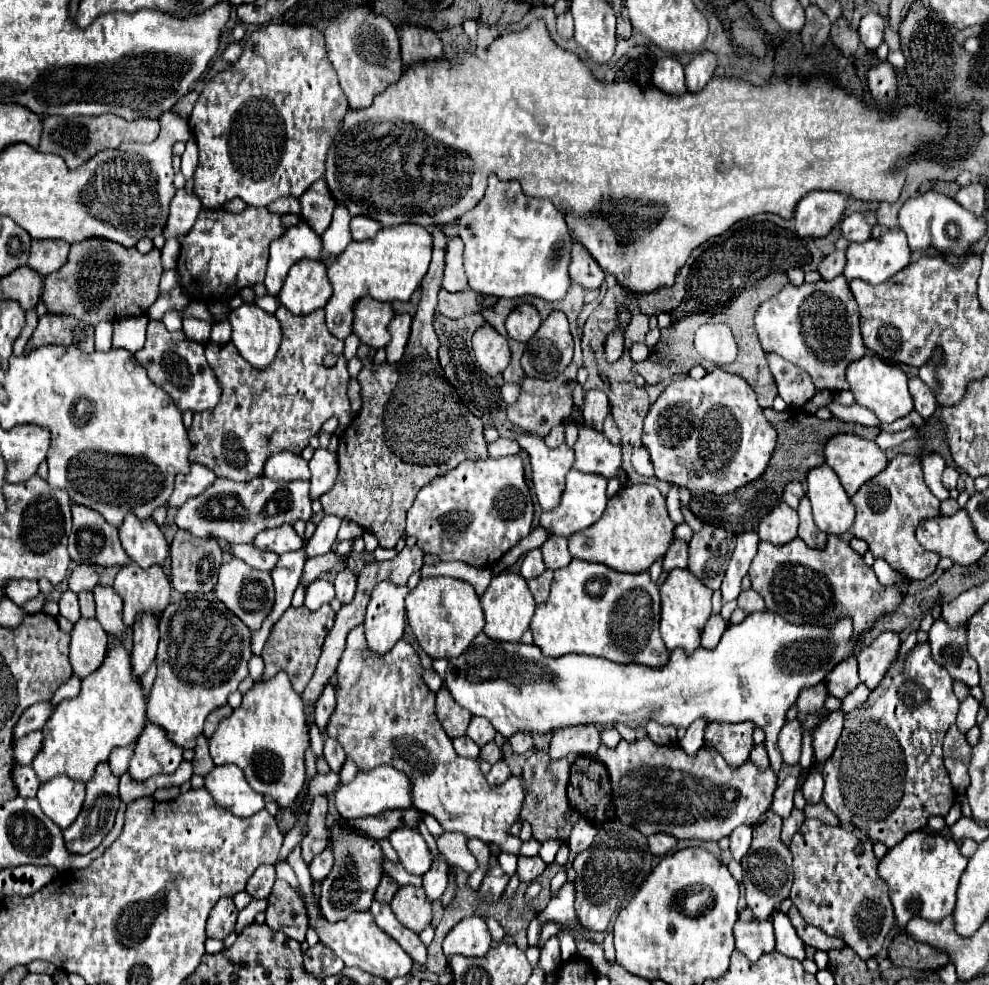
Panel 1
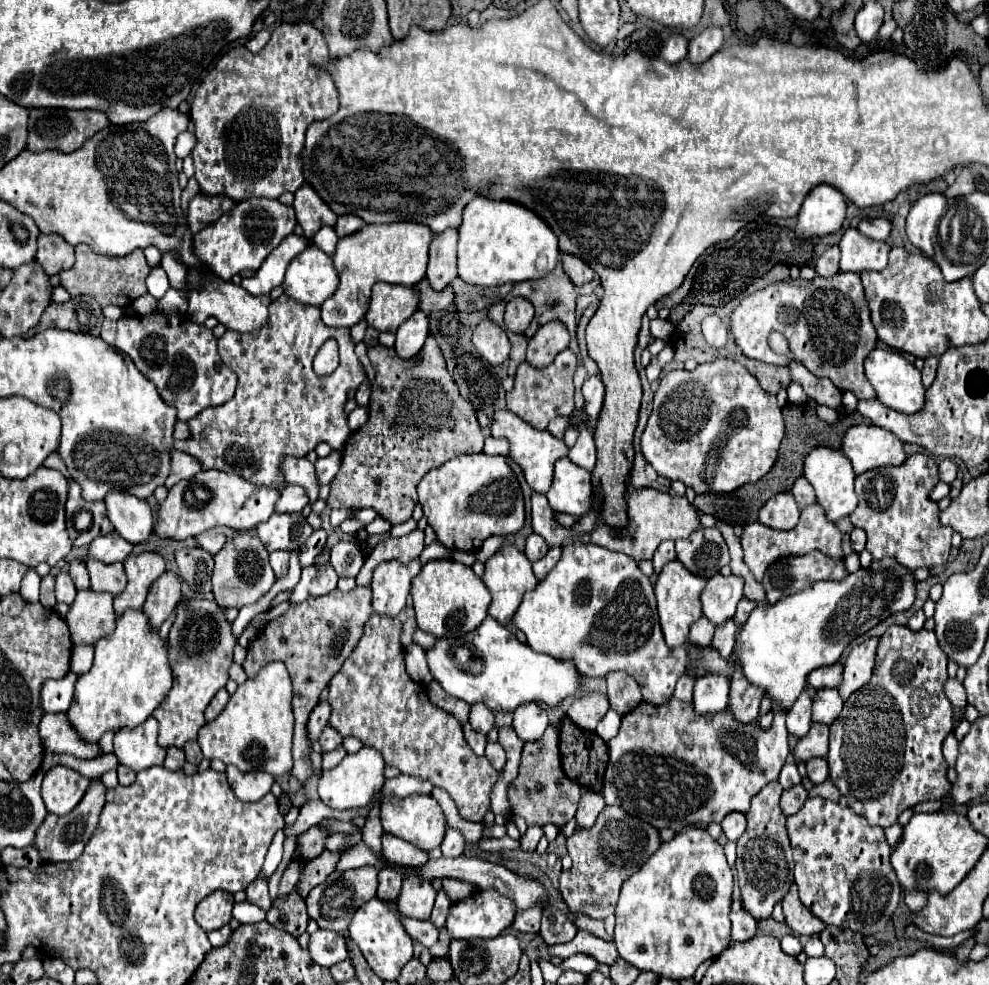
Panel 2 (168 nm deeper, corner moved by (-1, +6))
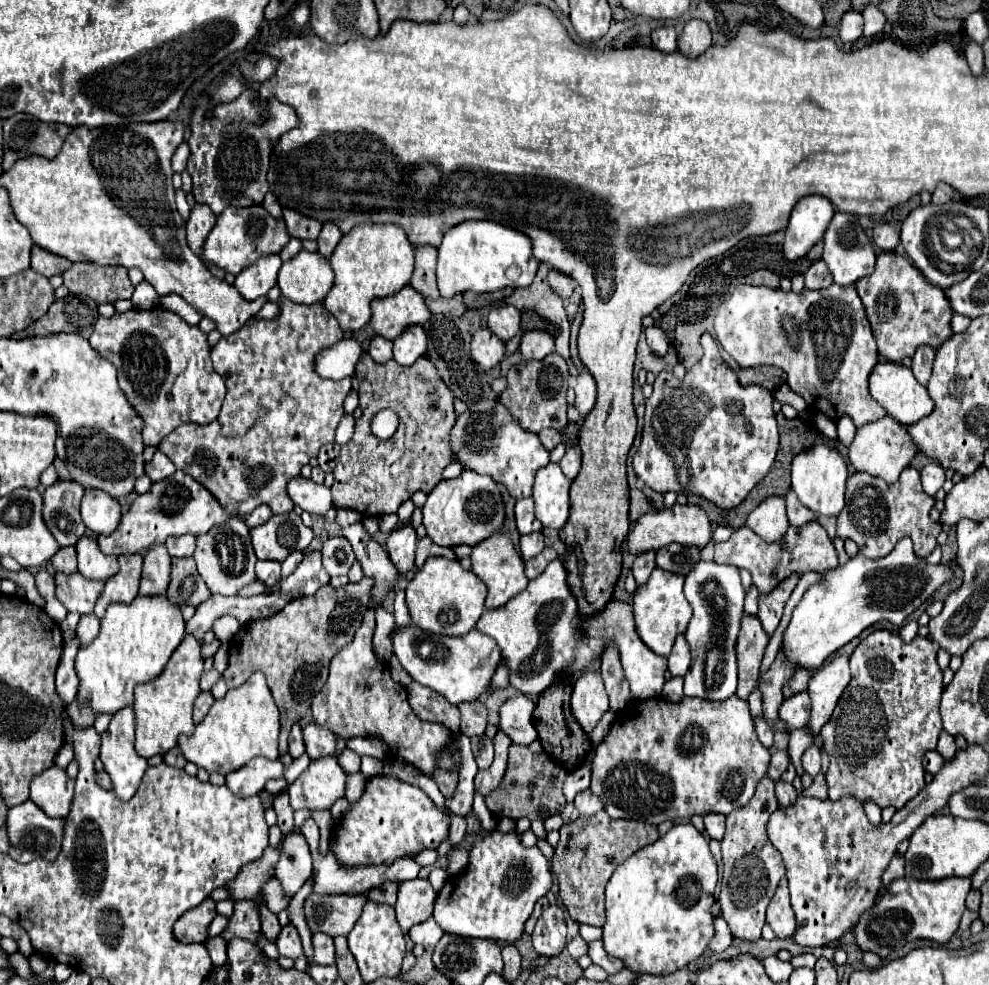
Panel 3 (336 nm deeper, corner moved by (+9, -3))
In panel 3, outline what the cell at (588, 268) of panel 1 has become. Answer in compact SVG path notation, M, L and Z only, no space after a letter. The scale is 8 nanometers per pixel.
M550 271L550 275L548 275L548 283L550 283L550 287L562 297L562 299L568 299L570 295L572 295L572 291L574 291L574 279L572 277L568 277L568 275L564 275L564 273L560 273L560 271Z

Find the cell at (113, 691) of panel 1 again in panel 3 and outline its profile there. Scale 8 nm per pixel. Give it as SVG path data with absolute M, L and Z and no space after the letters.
M136 599L130 605L112 603L100 621L98 637L76 655L76 673L80 679L78 705L90 707L94 715L116 713L134 705L134 687L154 681L170 661L184 637L184 619L180 607L168 599Z

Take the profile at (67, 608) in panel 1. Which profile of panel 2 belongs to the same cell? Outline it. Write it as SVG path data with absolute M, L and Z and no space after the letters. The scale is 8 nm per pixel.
M58 572L56 574L56 600L70 604L70 602L74 602L74 596L76 596L76 586L74 586L70 574Z

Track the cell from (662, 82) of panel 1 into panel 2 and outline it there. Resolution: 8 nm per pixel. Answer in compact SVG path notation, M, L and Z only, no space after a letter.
M670 34L670 38L664 42L660 56L668 62L668 64L676 64L680 60L684 60L688 54L688 40L684 34Z

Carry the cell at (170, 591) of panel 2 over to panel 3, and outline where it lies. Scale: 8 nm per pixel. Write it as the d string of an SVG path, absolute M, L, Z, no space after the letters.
M152 547L144 555L144 571L140 581L140 595L142 597L162 597L168 591L170 583L170 555L166 547Z

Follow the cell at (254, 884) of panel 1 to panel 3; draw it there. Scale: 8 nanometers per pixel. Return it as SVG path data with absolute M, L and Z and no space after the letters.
M234 901L234 913L230 917L228 929L222 933L226 941L240 937L256 943L260 931L260 913L254 901Z

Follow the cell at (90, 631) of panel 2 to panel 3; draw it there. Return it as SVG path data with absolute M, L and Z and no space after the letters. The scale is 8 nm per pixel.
M56 573L56 597L68 609L68 613L88 615L94 613L94 605L104 589L104 583L92 583L80 573L62 575Z

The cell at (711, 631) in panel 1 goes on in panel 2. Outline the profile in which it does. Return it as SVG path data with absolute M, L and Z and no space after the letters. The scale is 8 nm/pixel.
M702 616L694 624L690 624L688 644L690 646L708 646L712 636L714 636L714 626L710 626L710 622Z

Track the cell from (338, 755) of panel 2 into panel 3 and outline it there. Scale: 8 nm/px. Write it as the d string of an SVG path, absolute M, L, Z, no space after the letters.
M344 749L336 759L338 759L338 763L340 763L348 773L358 773L358 771L360 771L360 757L358 757L354 751Z

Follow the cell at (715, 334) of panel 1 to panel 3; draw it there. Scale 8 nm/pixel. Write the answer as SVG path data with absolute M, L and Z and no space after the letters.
M712 335L700 337L704 354L702 359L686 373L684 379L676 379L670 369L662 371L654 381L654 393L646 399L646 417L642 429L642 443L634 455L636 475L654 491L700 495L720 509L732 509L744 501L744 497L766 477L778 451L778 429L772 411L772 393L764 387L742 387L736 373L724 363Z

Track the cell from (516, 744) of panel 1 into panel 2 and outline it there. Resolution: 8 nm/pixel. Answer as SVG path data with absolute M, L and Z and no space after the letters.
M526 702L526 706L518 706L514 710L514 730L524 742L532 742L542 738L544 730L548 728L548 714L536 702Z

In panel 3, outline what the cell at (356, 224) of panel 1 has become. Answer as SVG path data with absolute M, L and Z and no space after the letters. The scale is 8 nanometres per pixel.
M324 223L322 233L318 237L318 253L324 257L330 257L340 239L342 239L342 231L334 223Z

